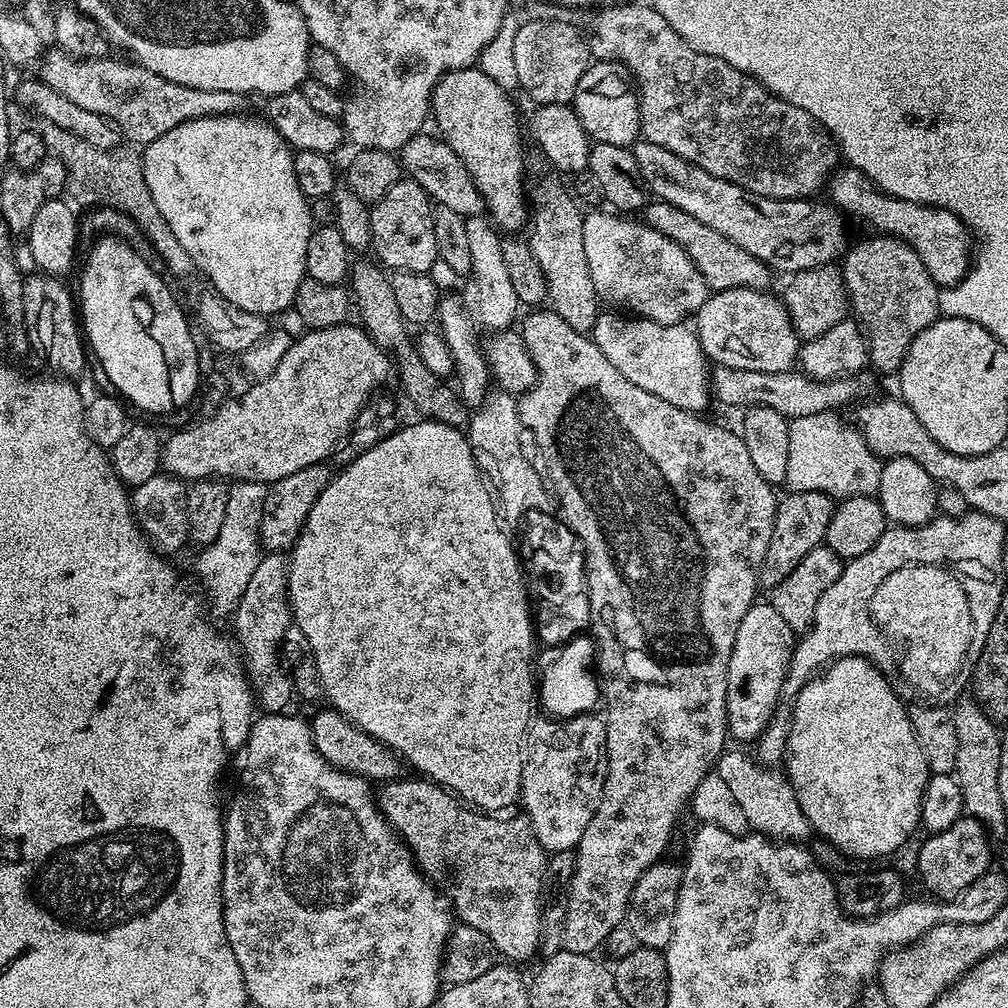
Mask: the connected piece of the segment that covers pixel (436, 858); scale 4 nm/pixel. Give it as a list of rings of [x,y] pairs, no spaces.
[[[401,778],[398,780],[389,780],[383,785],[384,788],[378,792],[378,807],[384,817],[388,819],[388,823],[396,830],[396,835],[400,837],[408,846],[408,851],[412,853],[415,863],[421,872],[432,881],[433,885],[446,897],[447,903],[450,905],[451,911],[458,917],[459,923],[469,924],[475,928],[481,928],[490,938],[490,942],[496,947],[497,953],[505,961],[520,962],[516,960],[528,960],[535,954],[536,950],[541,947],[541,899],[544,891],[544,868],[546,863],[546,853],[544,847],[538,842],[538,838],[534,834],[532,825],[529,824],[527,816],[517,814],[509,820],[499,820],[501,817],[496,814],[481,812],[463,802],[461,802],[447,788],[440,787],[439,784],[433,784],[427,778],[415,778],[416,780],[408,780],[409,778]]]

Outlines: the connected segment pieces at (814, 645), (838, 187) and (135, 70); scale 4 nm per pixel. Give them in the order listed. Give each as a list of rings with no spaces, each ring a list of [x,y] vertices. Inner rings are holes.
[[[969,510],[962,516],[937,515],[935,518],[919,524],[917,528],[902,528],[899,526],[885,527],[882,538],[866,554],[855,556],[844,564],[844,573],[834,582],[832,586],[827,587],[826,592],[818,598],[818,604],[814,606],[814,616],[810,627],[803,633],[804,636],[795,641],[792,650],[792,660],[788,663],[788,673],[784,679],[783,695],[788,698],[794,698],[800,692],[805,681],[812,678],[813,674],[829,662],[841,656],[855,656],[857,654],[867,653],[868,639],[874,633],[874,625],[870,619],[870,605],[874,598],[874,590],[907,564],[933,564],[939,568],[945,568],[953,578],[966,590],[966,602],[970,602],[970,646],[966,649],[966,658],[969,662],[975,662],[982,654],[982,646],[986,642],[986,634],[990,634],[990,626],[994,626],[994,614],[998,614],[998,606],[1006,594],[1006,577],[1003,574],[1002,556],[1003,546],[1006,543],[1004,537],[1005,521],[996,520],[993,516],[988,516],[984,512]]]
[[[851,166],[842,168],[835,173],[836,181],[834,176],[830,184],[830,188],[832,186],[831,203],[841,213],[861,212],[862,215],[868,216],[869,222],[877,228],[875,229],[877,233],[904,240],[920,255],[926,270],[939,286],[957,284],[968,273],[970,229],[955,214],[947,212],[945,208],[915,204],[909,200],[900,200],[897,196],[889,196],[875,187],[872,181],[863,176],[857,168]]]
[[[86,58],[80,66],[72,66],[72,97],[70,102],[94,114],[132,128],[131,139],[137,145],[149,144],[168,131],[176,115],[177,121],[195,120],[209,114],[228,114],[240,104],[241,97],[234,92],[211,92],[181,84],[171,84],[166,78],[141,68],[135,63],[123,64],[120,60]]]

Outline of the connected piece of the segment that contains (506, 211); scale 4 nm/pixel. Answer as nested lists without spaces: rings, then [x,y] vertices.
[[[479,66],[459,68],[447,72],[433,88],[430,116],[433,121],[436,119],[435,131],[450,146],[450,150],[454,150],[470,174],[484,200],[491,223],[501,233],[516,234],[512,232],[518,231],[520,227],[521,231],[529,223],[530,204],[526,199],[526,179],[524,180],[524,144],[520,141],[520,128],[516,125],[516,108],[508,96],[505,88],[494,82],[494,78],[490,78]]]

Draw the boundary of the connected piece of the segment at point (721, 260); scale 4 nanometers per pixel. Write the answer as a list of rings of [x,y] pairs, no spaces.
[[[656,200],[643,209],[642,220],[666,238],[673,240],[678,246],[682,246],[682,250],[686,250],[690,262],[694,262],[694,266],[700,271],[712,292],[721,292],[731,288],[764,290],[769,287],[767,284],[771,282],[773,273],[767,264],[754,258],[754,254],[746,254],[742,246],[718,234],[718,230],[710,230],[710,226],[698,222],[698,218],[686,214],[686,210],[678,210],[678,206],[670,206],[665,200]]]

